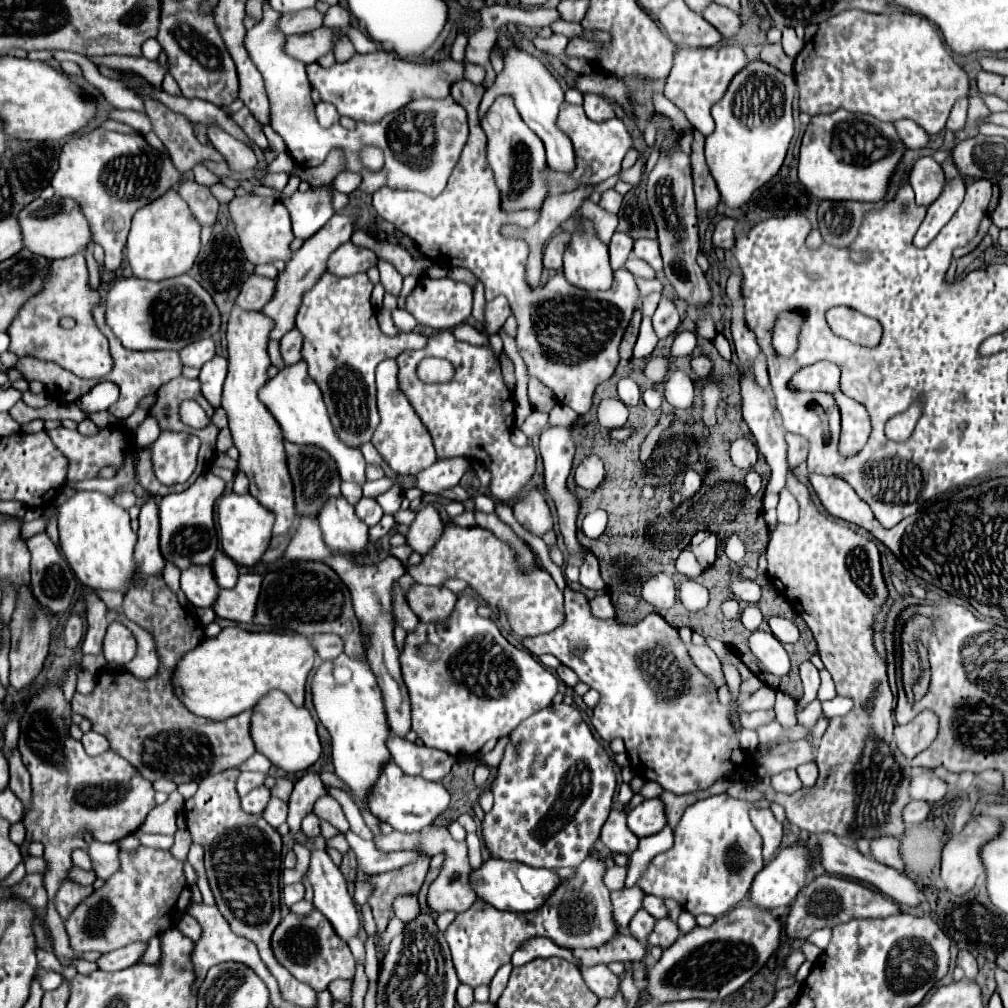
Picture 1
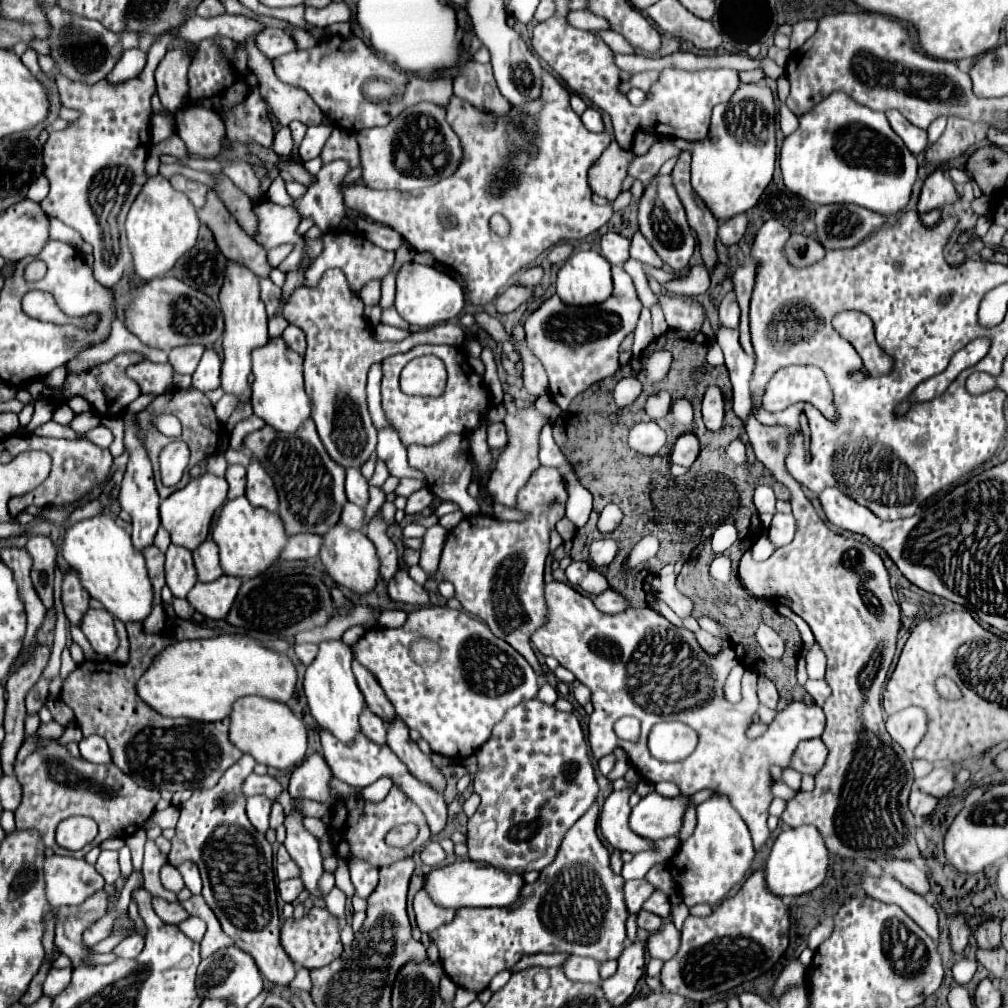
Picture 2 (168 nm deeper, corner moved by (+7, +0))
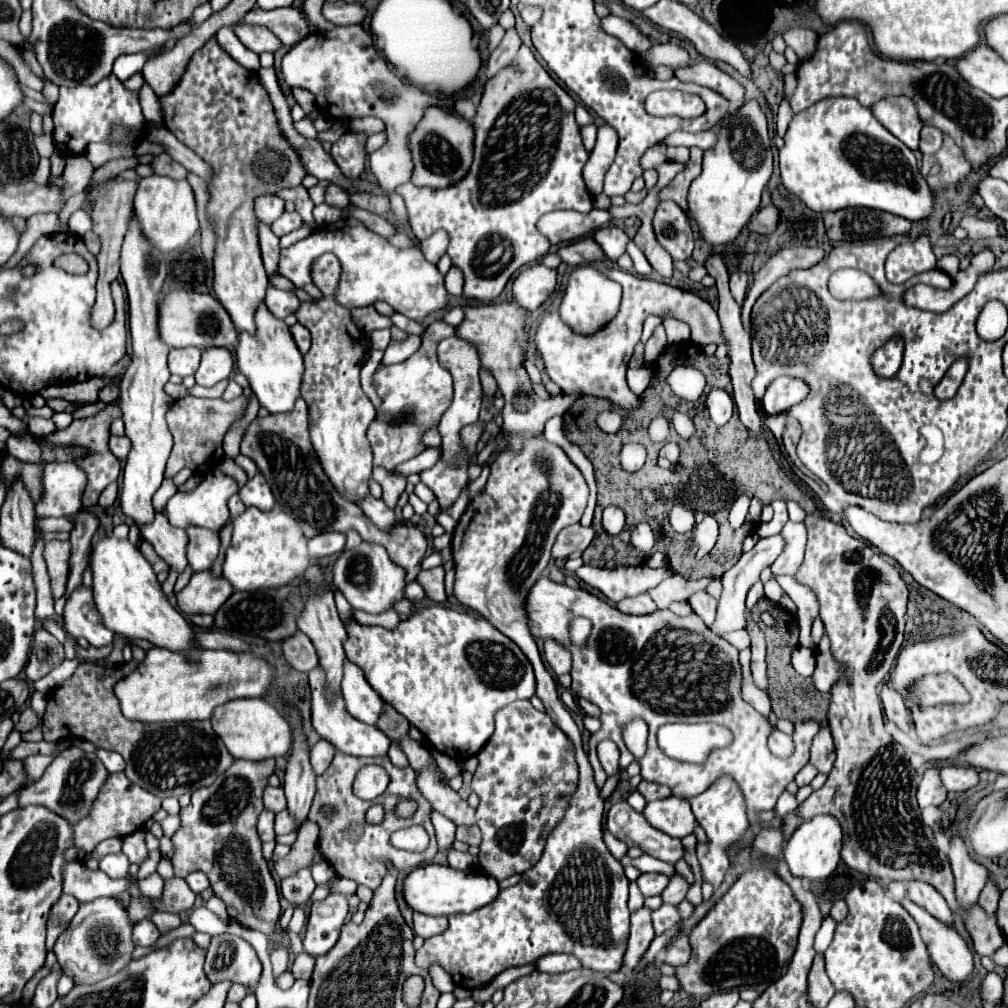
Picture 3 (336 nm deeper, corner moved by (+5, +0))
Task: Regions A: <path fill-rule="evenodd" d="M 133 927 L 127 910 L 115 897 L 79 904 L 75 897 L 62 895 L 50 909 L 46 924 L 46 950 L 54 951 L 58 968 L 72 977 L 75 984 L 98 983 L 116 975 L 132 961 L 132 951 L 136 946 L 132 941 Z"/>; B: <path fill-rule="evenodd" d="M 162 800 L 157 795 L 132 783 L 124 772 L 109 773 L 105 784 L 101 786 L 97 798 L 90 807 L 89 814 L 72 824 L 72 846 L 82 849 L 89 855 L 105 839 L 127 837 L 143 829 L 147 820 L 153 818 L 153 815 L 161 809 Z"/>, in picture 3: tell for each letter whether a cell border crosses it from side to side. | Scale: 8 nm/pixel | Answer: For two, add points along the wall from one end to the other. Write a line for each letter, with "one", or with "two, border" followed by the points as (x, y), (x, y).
A: two, border (80, 904), (66, 928), (56, 938), (53, 949)
B: one

